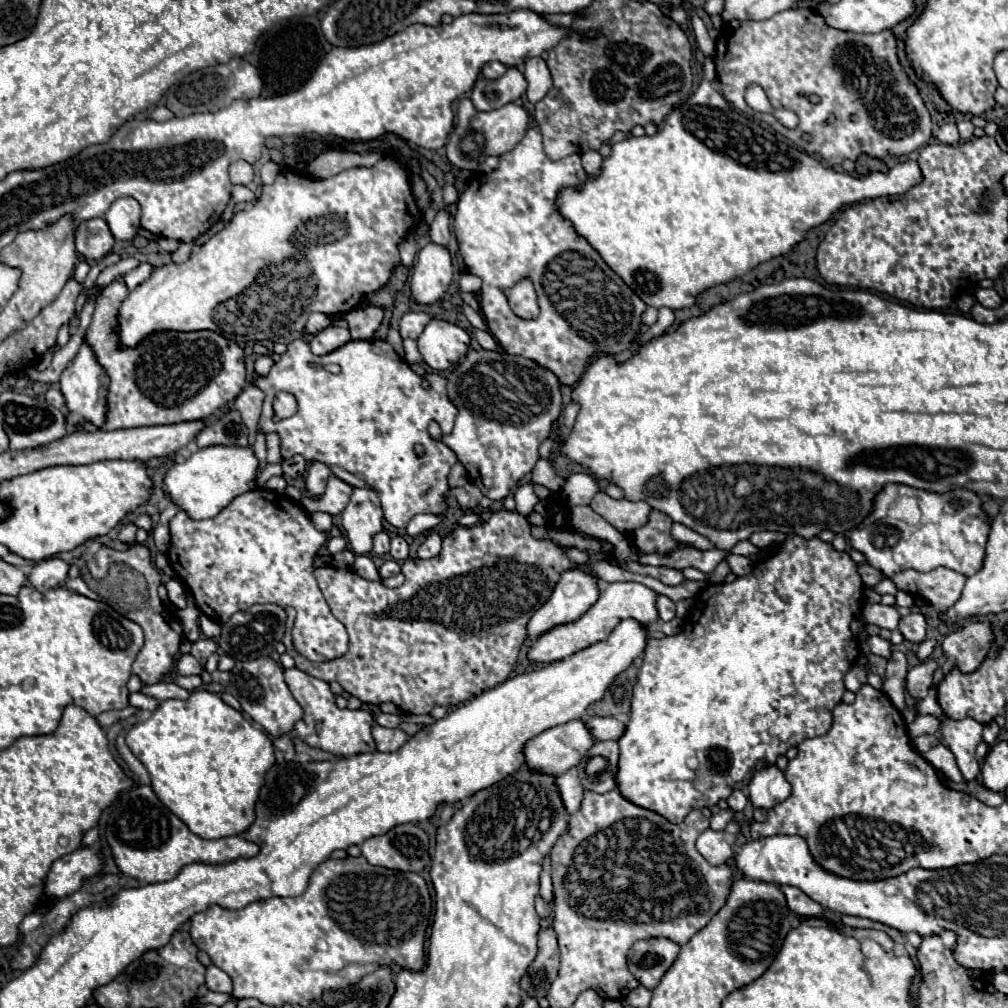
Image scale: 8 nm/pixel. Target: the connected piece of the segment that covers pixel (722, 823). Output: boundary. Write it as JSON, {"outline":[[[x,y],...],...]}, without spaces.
{"outline":[[[728,808],[728,810],[720,810],[718,814],[714,814],[712,818],[710,818],[710,828],[712,830],[724,830],[726,828],[726,824],[730,822],[734,818],[734,812]]]}

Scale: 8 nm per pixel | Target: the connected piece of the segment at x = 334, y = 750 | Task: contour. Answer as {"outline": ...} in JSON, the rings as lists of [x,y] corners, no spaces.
{"outline":[[[298,668],[284,670],[284,680],[292,696],[304,710],[304,716],[292,728],[294,736],[298,736],[302,742],[306,742],[312,748],[322,748],[334,756],[354,756],[354,754],[376,750],[376,744],[372,738],[374,718],[368,710],[348,710],[348,708],[340,710],[334,702],[334,694],[328,688],[328,682],[314,678]]]}

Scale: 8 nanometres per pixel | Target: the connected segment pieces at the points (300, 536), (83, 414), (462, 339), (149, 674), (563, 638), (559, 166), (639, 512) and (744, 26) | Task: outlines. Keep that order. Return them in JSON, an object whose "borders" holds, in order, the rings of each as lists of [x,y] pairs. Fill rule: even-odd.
{"borders":[[[[256,488],[246,494],[236,496],[218,516],[208,520],[192,520],[184,510],[170,520],[170,552],[168,560],[176,576],[190,588],[196,598],[196,606],[218,624],[224,624],[234,612],[248,610],[252,604],[274,602],[282,608],[292,606],[296,610],[296,619],[292,629],[294,648],[312,662],[328,662],[346,654],[348,634],[342,622],[338,622],[314,578],[312,560],[320,546],[326,544],[328,532],[320,532],[312,526],[308,512],[294,500],[284,498],[282,494]]],[[[82,344],[80,352],[76,354],[74,362],[62,372],[60,376],[60,390],[66,398],[66,406],[68,406],[68,424],[80,424],[84,420],[90,420],[94,426],[102,426],[104,418],[106,418],[106,394],[108,394],[108,384],[110,378],[104,372],[104,368],[98,364],[92,348],[88,344]]],[[[432,320],[418,338],[418,350],[432,370],[448,370],[466,356],[470,336],[456,324]]],[[[132,544],[120,552],[102,546],[96,554],[86,554],[78,562],[74,562],[70,566],[70,574],[64,584],[74,592],[110,604],[120,614],[142,626],[144,646],[132,664],[132,672],[142,680],[142,684],[156,684],[166,674],[172,672],[174,656],[178,654],[180,642],[184,640],[180,622],[172,616],[172,612],[164,604],[160,604],[158,598],[160,584],[162,584],[160,572],[152,564],[150,550],[144,544]],[[146,588],[148,588],[148,600],[146,600]]],[[[620,582],[620,584],[606,584],[600,592],[598,602],[584,612],[576,622],[568,622],[568,624],[558,624],[554,628],[550,628],[548,632],[540,634],[532,646],[528,648],[528,660],[532,664],[546,664],[546,662],[556,662],[562,658],[568,658],[600,640],[606,640],[608,634],[624,620],[624,618],[634,618],[638,622],[642,622],[644,626],[652,626],[658,618],[656,612],[656,592],[636,584],[636,582]]],[[[532,126],[514,150],[500,156],[500,166],[494,172],[480,174],[470,182],[470,186],[460,194],[458,212],[454,216],[454,236],[458,240],[462,260],[468,272],[482,280],[478,302],[490,334],[508,354],[518,354],[538,362],[552,370],[566,386],[574,386],[578,382],[592,354],[620,354],[628,350],[630,342],[640,332],[640,316],[646,310],[646,304],[616,272],[610,270],[600,254],[582,236],[578,236],[556,210],[558,192],[564,186],[582,184],[584,178],[586,172],[582,168],[580,154],[566,156],[558,162],[548,160],[542,150],[540,128]],[[522,278],[528,278],[534,284],[538,296],[540,316],[532,320],[516,316],[504,294],[504,290],[512,288]]],[[[602,490],[592,498],[590,508],[604,520],[608,520],[624,536],[632,534],[636,528],[642,528],[648,522],[650,514],[650,506],[646,502],[630,502],[624,498],[614,500]]],[[[790,8],[762,22],[742,20],[740,26],[726,38],[726,42],[722,32],[720,38],[716,40],[714,66],[722,94],[728,102],[732,102],[744,114],[750,114],[770,124],[776,132],[792,140],[804,152],[812,156],[818,154],[830,166],[838,166],[846,158],[856,160],[862,152],[876,158],[880,158],[880,154],[884,152],[894,156],[910,154],[920,146],[924,146],[932,136],[932,122],[928,108],[924,106],[918,88],[902,70],[896,48],[898,44],[892,30],[884,30],[878,34],[840,32],[836,28],[828,28],[828,24],[824,24],[824,18],[816,10]],[[752,84],[762,86],[772,108],[792,110],[798,116],[798,126],[790,130],[782,126],[772,114],[754,112],[744,102],[744,92]]]]}

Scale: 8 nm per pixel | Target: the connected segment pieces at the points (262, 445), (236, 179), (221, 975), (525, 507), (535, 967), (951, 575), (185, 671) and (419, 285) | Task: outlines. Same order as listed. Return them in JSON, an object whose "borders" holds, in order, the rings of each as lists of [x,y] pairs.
{"borders":[[[[258,432],[258,436],[256,436],[256,442],[254,442],[252,450],[254,450],[254,454],[256,454],[258,462],[260,462],[258,470],[262,472],[262,470],[266,468],[266,442],[264,442],[264,436],[262,436],[262,432]]],[[[244,160],[230,164],[230,180],[232,184],[250,184],[252,182],[252,166]]],[[[214,964],[206,968],[206,980],[204,984],[212,990],[212,992],[226,992],[230,994],[232,992],[232,980],[226,972],[222,972],[220,968],[216,968]]],[[[528,482],[522,484],[522,486],[516,490],[514,499],[516,502],[516,511],[523,516],[529,515],[538,503],[538,496],[534,494],[532,484],[528,484]]],[[[552,928],[540,930],[538,938],[538,956],[530,964],[526,976],[520,980],[522,990],[532,998],[546,996],[550,984],[558,974],[560,958],[558,958],[558,942]]],[[[936,568],[930,572],[916,572],[916,570],[902,570],[894,574],[892,582],[912,594],[926,598],[936,612],[946,612],[952,604],[958,602],[966,576],[958,574],[950,568]]],[[[192,654],[180,656],[178,662],[176,662],[176,668],[178,668],[178,674],[182,674],[182,676],[190,676],[190,674],[200,674],[202,672],[202,666],[198,664],[198,660]]],[[[428,242],[420,252],[412,272],[412,298],[432,304],[446,296],[454,280],[454,264],[448,246]]]]}

